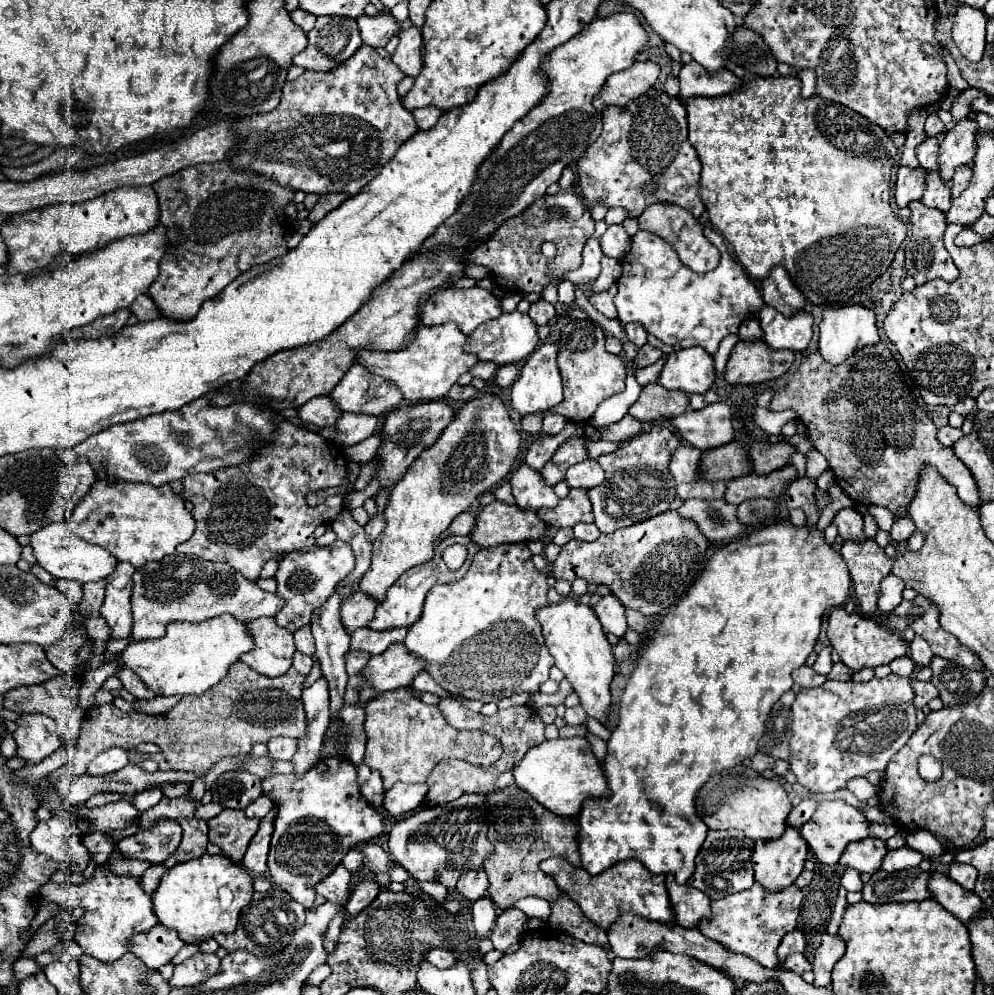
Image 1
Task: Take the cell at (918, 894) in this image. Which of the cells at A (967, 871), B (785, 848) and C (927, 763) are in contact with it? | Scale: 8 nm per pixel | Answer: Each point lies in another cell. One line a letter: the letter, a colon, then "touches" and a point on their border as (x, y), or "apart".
A: apart
B: apart
C: apart

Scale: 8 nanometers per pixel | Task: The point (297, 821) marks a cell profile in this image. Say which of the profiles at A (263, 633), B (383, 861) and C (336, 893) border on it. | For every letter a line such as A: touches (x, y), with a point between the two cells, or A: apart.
A: apart
B: touches (362, 841)
C: touches (324, 877)

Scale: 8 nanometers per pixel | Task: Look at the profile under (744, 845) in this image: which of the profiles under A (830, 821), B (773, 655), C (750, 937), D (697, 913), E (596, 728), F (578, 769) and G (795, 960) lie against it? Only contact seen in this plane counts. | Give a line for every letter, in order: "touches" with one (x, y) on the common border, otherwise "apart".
A: apart
B: touches (696, 856)
C: touches (733, 893)
D: touches (699, 890)
E: apart
F: apart
G: apart

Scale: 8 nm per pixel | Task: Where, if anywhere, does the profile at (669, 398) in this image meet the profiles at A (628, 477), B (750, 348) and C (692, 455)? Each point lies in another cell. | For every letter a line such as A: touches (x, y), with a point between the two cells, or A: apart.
A: touches (662, 420)
B: apart
C: apart

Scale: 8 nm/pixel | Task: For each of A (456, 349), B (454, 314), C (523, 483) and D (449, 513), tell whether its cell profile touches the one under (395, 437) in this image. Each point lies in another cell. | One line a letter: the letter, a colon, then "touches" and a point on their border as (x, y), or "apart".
A: touches (423, 401)
B: apart
C: apart
D: touches (423, 450)

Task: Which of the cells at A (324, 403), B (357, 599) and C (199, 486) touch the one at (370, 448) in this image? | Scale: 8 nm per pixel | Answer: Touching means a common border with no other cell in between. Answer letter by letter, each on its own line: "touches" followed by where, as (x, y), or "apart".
A: apart
B: apart
C: touches (346, 454)

